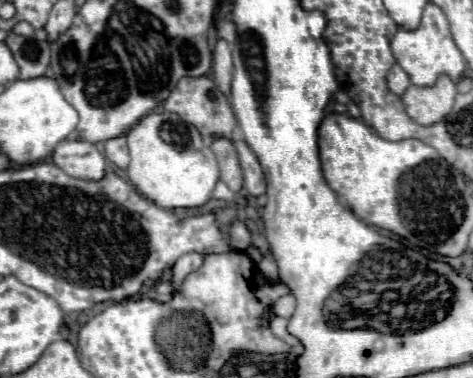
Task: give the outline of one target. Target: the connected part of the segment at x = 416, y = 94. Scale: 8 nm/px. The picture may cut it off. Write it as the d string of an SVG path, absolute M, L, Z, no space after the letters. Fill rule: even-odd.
M442 76L430 88L410 86L402 96L402 104L406 108L406 114L416 124L430 126L444 120L450 114L454 98L456 98L456 84L450 78Z

